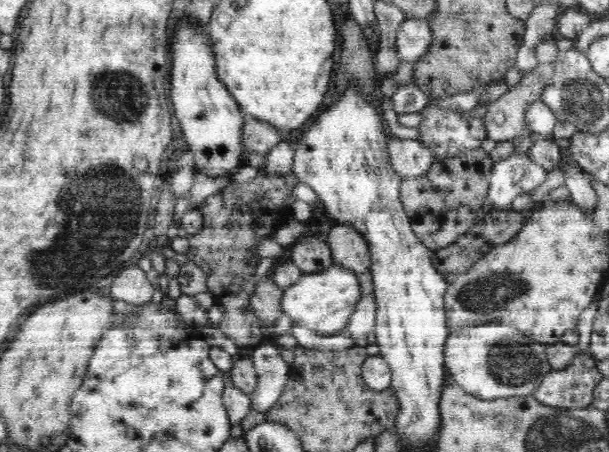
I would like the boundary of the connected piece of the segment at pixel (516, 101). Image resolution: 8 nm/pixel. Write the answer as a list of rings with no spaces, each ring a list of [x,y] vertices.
[[[539,63],[534,70],[526,72],[520,79],[519,83],[511,88],[507,94],[504,94],[499,100],[488,105],[486,115],[482,118],[482,123],[487,132],[489,139],[496,142],[504,142],[505,140],[512,140],[523,134],[523,130],[527,124],[525,121],[526,110],[535,101],[538,101],[542,97],[542,92],[550,81],[554,74],[554,63]]]

